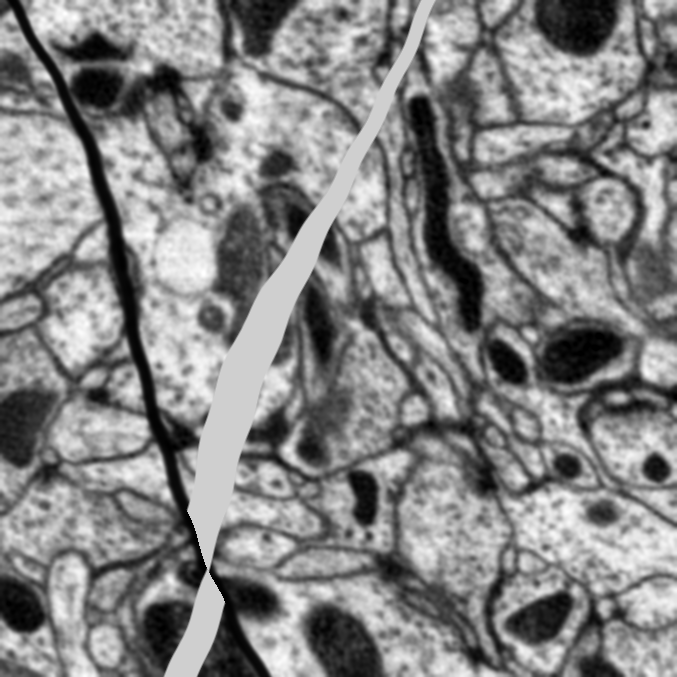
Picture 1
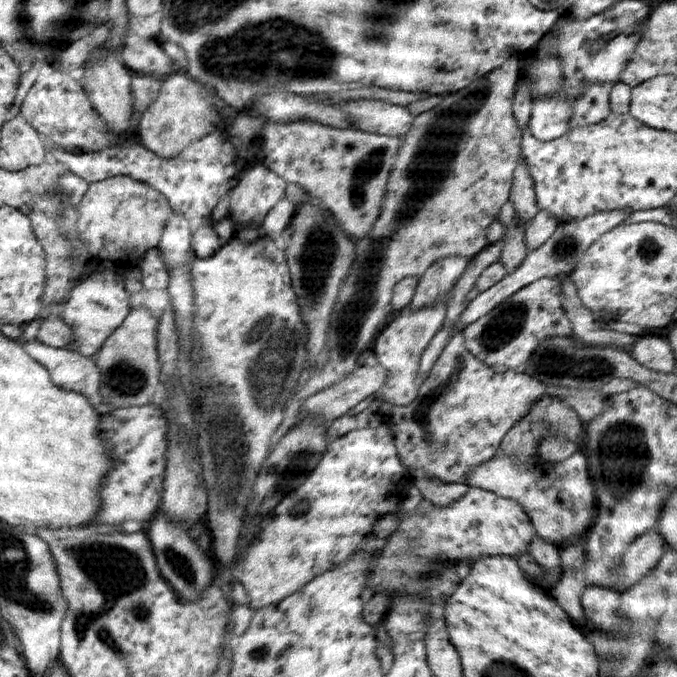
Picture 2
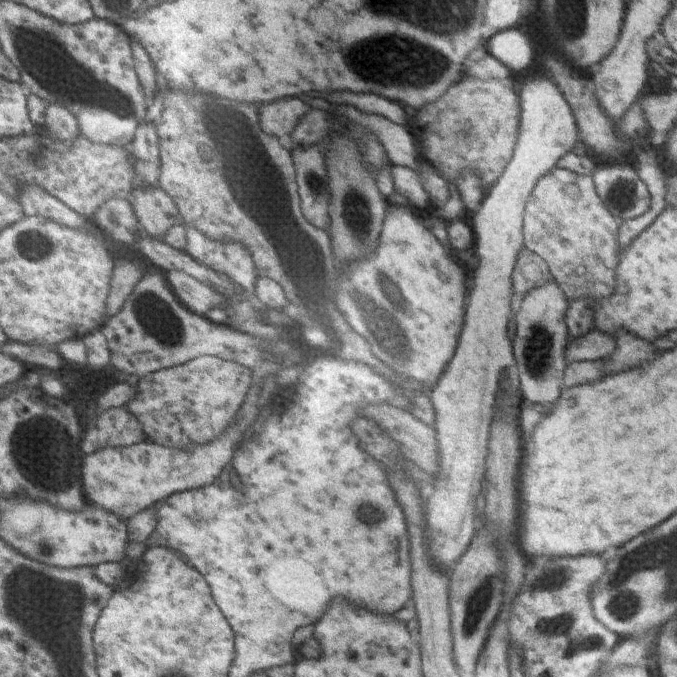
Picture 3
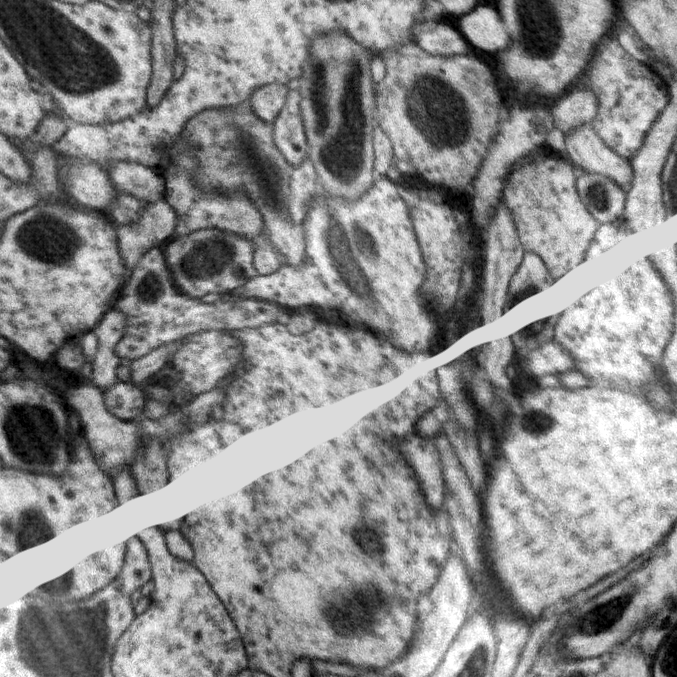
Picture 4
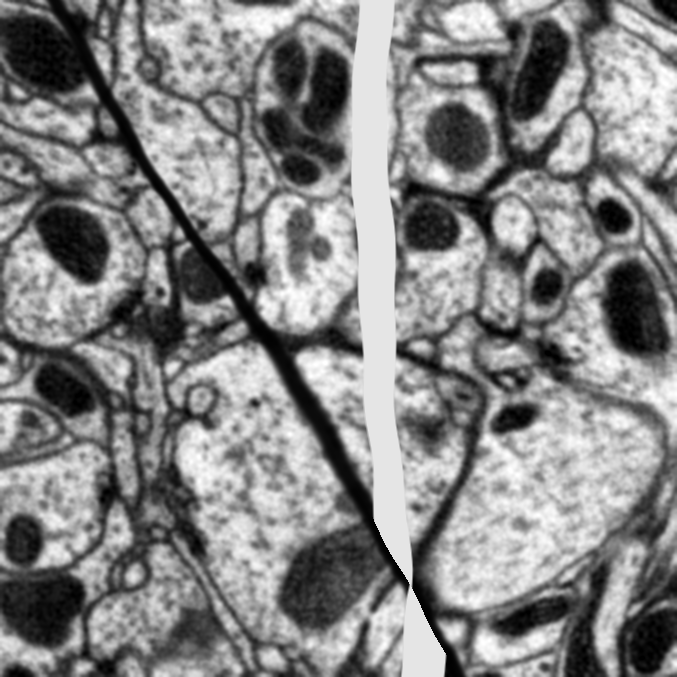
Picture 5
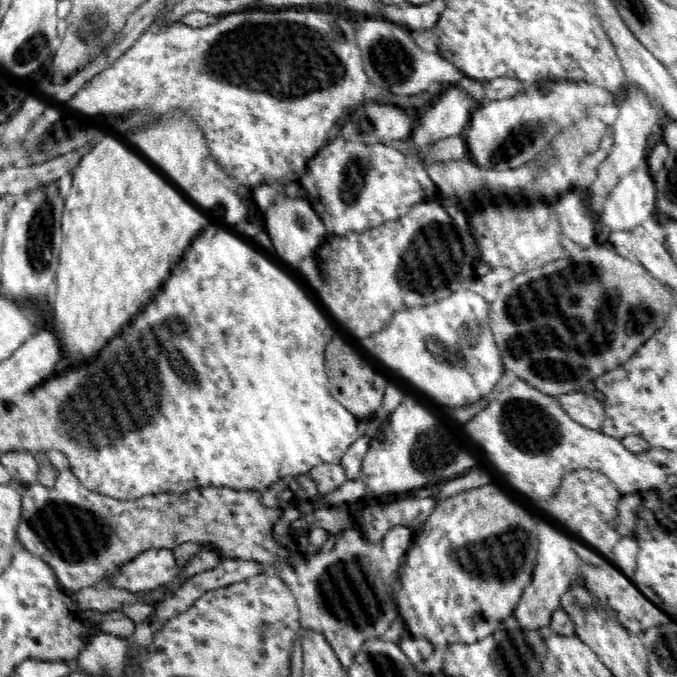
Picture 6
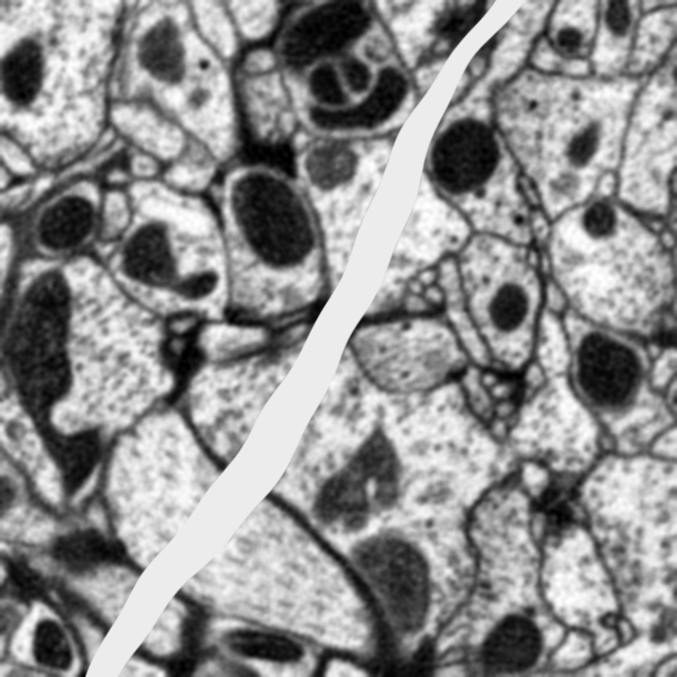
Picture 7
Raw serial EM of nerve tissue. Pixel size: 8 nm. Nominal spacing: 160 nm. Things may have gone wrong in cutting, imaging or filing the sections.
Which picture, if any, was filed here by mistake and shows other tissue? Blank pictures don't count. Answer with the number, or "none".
none

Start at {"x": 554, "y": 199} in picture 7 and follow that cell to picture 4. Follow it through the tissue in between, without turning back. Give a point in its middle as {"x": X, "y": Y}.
{"x": 153, "y": 227}

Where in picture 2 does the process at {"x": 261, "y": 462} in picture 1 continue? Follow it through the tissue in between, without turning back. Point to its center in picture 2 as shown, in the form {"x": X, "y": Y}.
{"x": 259, "y": 191}

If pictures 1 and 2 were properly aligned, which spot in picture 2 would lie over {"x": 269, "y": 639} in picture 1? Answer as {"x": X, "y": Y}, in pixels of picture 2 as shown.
{"x": 288, "y": 11}

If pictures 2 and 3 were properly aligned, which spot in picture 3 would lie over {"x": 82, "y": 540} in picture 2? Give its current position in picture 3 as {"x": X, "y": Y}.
{"x": 600, "y": 541}

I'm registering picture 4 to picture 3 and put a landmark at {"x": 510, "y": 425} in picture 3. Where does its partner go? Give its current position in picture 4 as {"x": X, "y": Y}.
{"x": 509, "y": 438}

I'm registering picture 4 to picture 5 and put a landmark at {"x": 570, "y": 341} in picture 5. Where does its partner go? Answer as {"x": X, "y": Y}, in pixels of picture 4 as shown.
{"x": 561, "y": 346}

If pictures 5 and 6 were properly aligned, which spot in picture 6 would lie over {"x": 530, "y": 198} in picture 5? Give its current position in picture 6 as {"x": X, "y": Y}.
{"x": 438, "y": 135}

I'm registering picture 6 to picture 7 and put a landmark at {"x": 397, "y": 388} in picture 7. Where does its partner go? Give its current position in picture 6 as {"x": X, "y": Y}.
{"x": 320, "y": 369}

